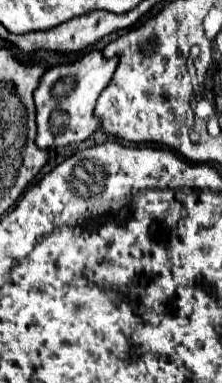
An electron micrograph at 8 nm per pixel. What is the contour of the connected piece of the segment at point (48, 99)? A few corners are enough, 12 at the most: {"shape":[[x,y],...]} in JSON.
{"shape":[[91,49],[45,71],[37,145],[81,143],[117,57]]}

